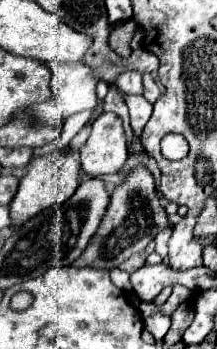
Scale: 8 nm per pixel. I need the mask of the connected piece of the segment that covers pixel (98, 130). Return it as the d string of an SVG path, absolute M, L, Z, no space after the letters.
M113 112L97 116L79 156L81 168L89 174L117 174L127 160L127 140L121 118Z

